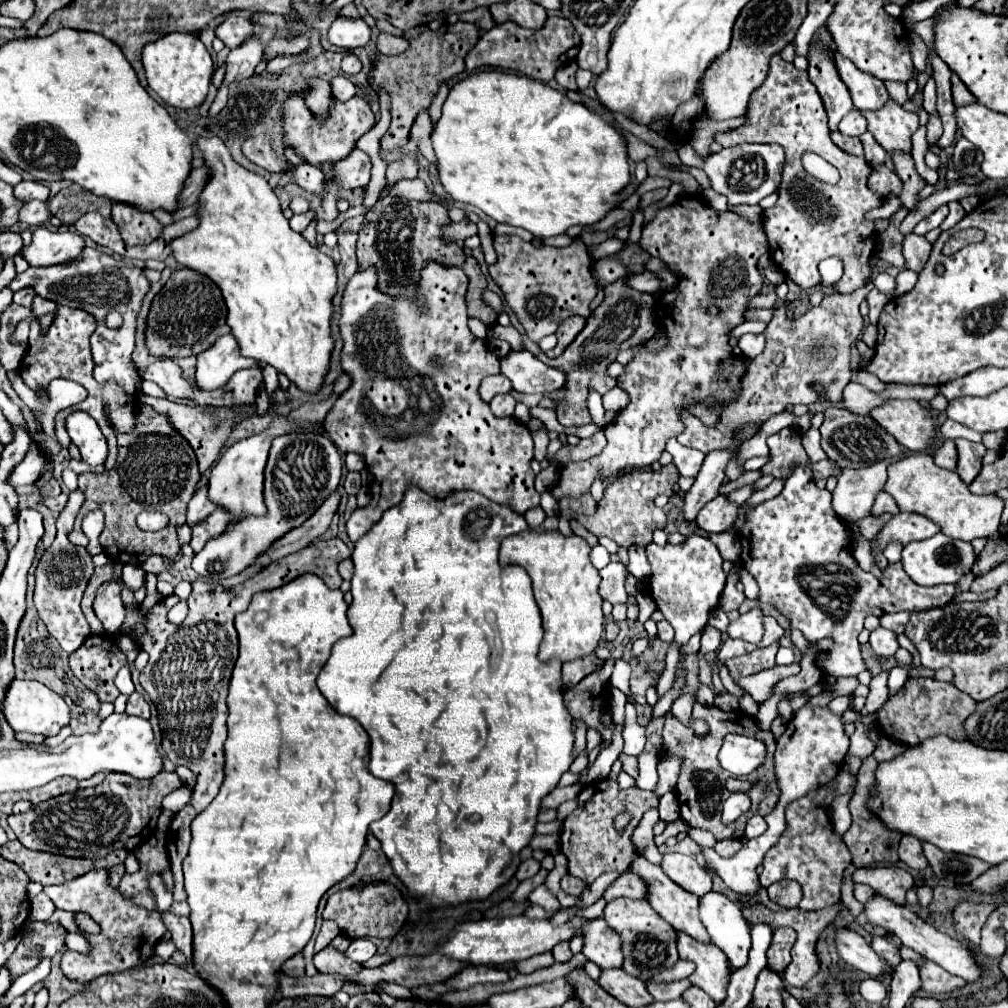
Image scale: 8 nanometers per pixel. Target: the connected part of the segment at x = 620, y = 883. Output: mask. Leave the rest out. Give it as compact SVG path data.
M625 872L623 876L619 876L615 880L615 884L611 884L607 888L607 892L603 894L603 898L607 902L611 902L613 898L639 898L639 900L647 900L647 886L641 878Z

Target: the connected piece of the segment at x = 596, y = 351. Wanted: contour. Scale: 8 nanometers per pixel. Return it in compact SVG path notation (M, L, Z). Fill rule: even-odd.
M617 280L605 288L605 298L597 306L597 310L587 318L585 328L579 336L567 346L567 350L559 358L547 358L545 362L557 370L565 370L565 386L555 390L553 394L545 394L557 402L557 418L565 426L583 426L589 424L589 410L587 410L587 396L589 390L599 390L605 394L615 386L615 380L607 374L607 366L615 362L617 352L633 348L653 338L657 332L655 322L655 300L647 292L637 292Z

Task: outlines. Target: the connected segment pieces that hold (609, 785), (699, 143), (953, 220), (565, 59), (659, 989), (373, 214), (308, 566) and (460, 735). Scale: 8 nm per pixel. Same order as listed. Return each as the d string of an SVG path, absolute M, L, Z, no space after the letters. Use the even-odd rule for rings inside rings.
M599 780L599 782L587 784L577 796L577 808L563 820L561 852L569 858L569 874L581 878L589 886L603 872L627 870L633 860L633 854L637 854L637 848L631 840L633 830L641 822L643 814L649 808L657 808L657 806L659 806L659 798L653 792L645 792L637 786L619 790L615 780ZM619 812L633 814L633 820L623 834L619 834L613 828L613 818Z
M703 112L695 124L693 124L693 134L691 134L691 140L689 144L693 146L693 150L701 156L701 154L707 154L709 152L709 144L713 142L713 134L717 132L729 132L729 130L735 130L739 126L745 124L745 116L741 118L735 118L735 120L725 120L725 122L715 122L715 120L709 120L707 114Z
M949 202L949 216L945 218L945 222L941 224L941 230L947 230L947 228L953 228L961 218L965 216L965 210L959 202Z
M549 16L547 24L541 30L527 30L515 22L497 24L493 30L481 34L479 42L465 56L465 72L475 72L477 68L507 68L529 78L549 82L553 80L557 68L575 62L579 52L579 34L573 30L573 24L559 16Z
M685 978L685 980L677 980L677 982L647 982L647 990L649 994L659 1000L659 1002L665 1002L665 1000L675 1000L679 998L687 988L691 986L691 982Z
M399 196L381 198L365 214L365 222L359 228L359 238L357 238L359 270L373 266L377 270L379 290L409 290L409 286L419 286L421 266L425 262L457 266L469 278L469 288L467 288L467 296L465 296L469 318L479 318L485 326L495 326L497 312L481 300L481 294L487 288L487 280L481 274L479 264L473 256L467 258L457 244L445 244L441 240L441 226L445 222L449 224L449 216L447 216L447 208L441 204L401 200Z
M317 540L307 548L289 554L277 562L265 566L253 578L225 588L221 584L209 584L205 580L195 580L191 596L187 598L189 614L183 624L171 624L167 620L167 612L171 606L177 604L175 594L163 598L145 614L147 634L137 638L135 642L149 654L149 662L141 674L141 686L151 696L159 710L159 724L163 732L163 750L165 754L175 760L175 764L187 766L191 772L197 774L197 784L193 788L193 798L187 808L173 816L173 822L167 832L167 852L173 870L173 898L185 900L187 894L183 890L183 872L181 864L187 856L189 842L191 842L191 822L197 814L201 814L211 800L217 796L221 782L225 778L225 750L223 742L227 738L227 690L231 672L237 660L237 638L233 628L233 618L237 612L247 610L251 596L263 590L281 588L287 582L295 580L301 574L315 574L319 576L331 590L337 590L343 578L337 572L337 564L347 558L351 550L345 546L343 540Z
M417 486L405 492L399 506L389 508L381 522L377 522L353 548L355 574L351 580L353 602L347 610L353 634L335 642L331 658L323 666L317 678L321 694L329 704L345 716L355 718L371 736L371 760L369 772L381 780L395 786L395 796L391 810L377 822L371 824L371 832L381 842L381 850L391 862L393 874L407 886L409 898L419 902L419 910L429 908L451 908L471 900L485 900L505 882L501 882L503 872L513 864L515 854L519 854L535 836L537 814L541 800L555 790L561 776L569 770L573 756L573 718L563 704L563 682L561 682L561 660L541 662L537 650L543 638L539 608L533 598L531 578L519 566L499 566L499 546L501 540L527 530L527 522L509 506L489 502L477 492L455 492L445 500L429 498Z

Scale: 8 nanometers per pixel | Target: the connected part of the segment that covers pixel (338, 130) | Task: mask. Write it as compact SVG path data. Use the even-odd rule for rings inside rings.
M299 96L285 100L281 108L285 114L285 144L291 144L297 150L297 154L303 156L313 166L321 166L323 162L329 162L329 160L347 158L351 154L351 150L355 148L355 142L365 132L369 132L375 124L375 116L373 116L369 104L359 96L353 96L349 102L333 100L329 120L323 126L313 118L313 114L309 112L309 108L305 106L305 102Z

